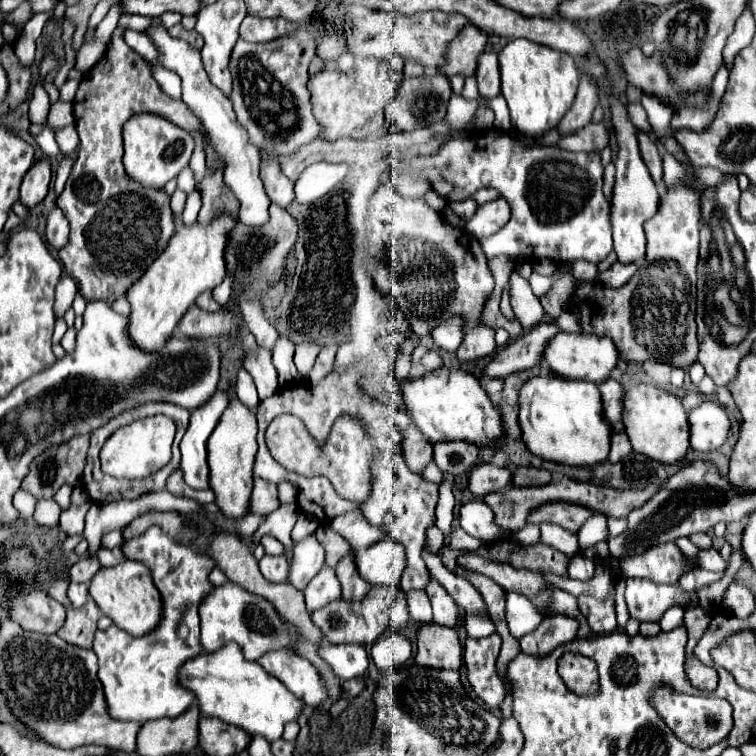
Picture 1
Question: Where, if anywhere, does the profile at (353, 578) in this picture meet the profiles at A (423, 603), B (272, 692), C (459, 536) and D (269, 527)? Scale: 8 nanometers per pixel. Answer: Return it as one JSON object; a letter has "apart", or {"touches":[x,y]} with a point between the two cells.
{"A":"apart","B":"apart","C":"apart","D":"apart"}

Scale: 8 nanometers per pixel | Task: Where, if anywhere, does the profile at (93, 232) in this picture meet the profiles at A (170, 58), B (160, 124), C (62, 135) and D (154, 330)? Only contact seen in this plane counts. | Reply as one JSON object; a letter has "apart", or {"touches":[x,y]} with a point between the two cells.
{"A":{"touches":[205,129]},"B":{"touches":[123,145]},"C":{"touches":[78,135]},"D":{"touches":[150,264]}}

